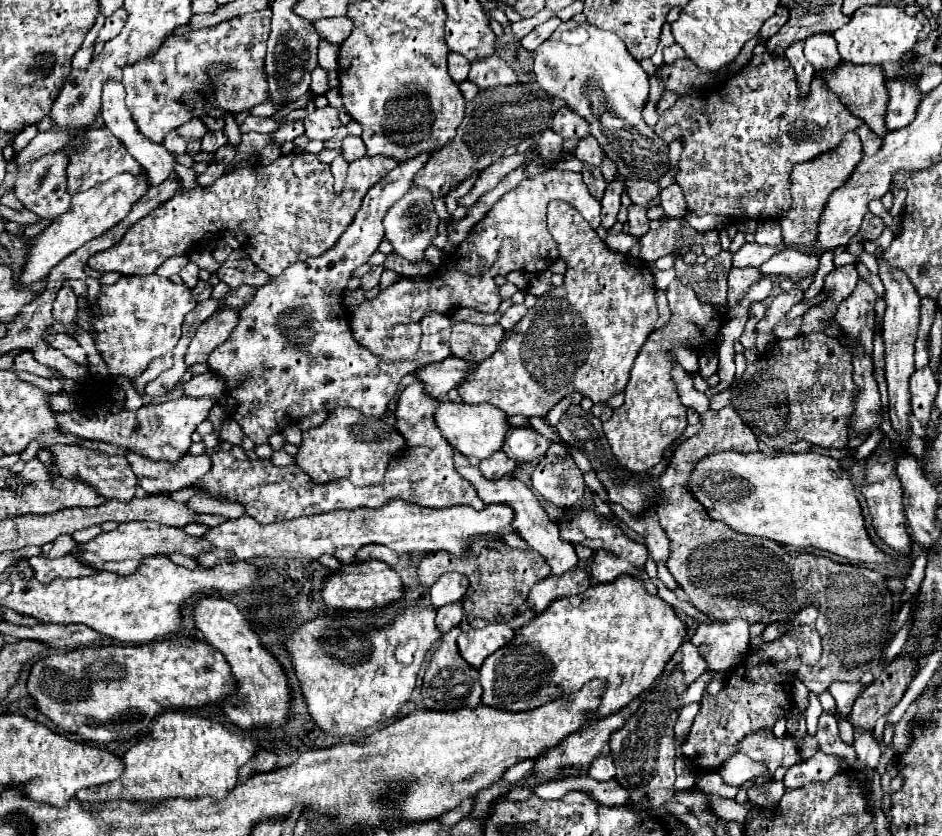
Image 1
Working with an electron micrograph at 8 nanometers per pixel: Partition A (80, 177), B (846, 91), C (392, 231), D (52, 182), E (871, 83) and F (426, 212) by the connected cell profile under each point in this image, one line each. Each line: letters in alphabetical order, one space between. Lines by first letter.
A
B E
C F
D

